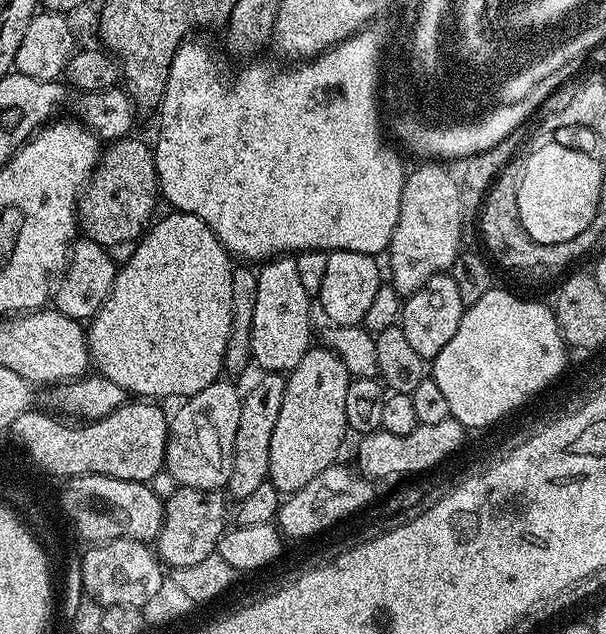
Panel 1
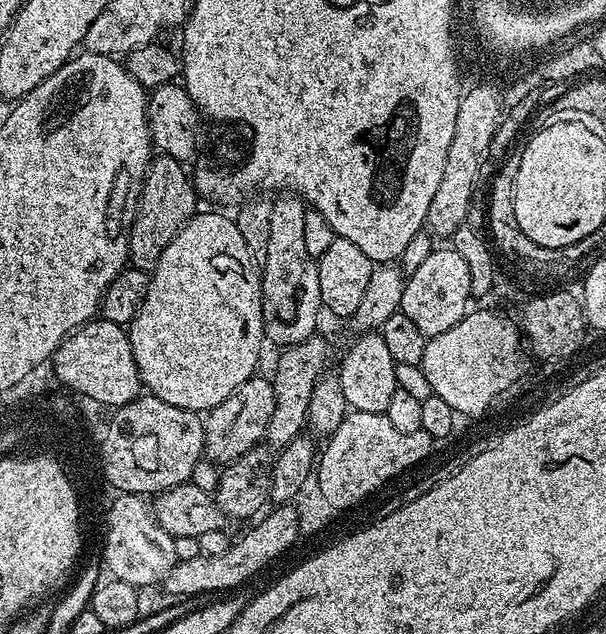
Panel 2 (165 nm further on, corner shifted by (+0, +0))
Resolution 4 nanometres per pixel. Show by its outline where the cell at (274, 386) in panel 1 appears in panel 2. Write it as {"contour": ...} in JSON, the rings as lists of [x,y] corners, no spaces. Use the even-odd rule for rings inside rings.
{"contour":[[[313,334],[304,341],[285,347],[281,352],[284,353],[277,358],[276,369],[270,372],[274,386],[274,414],[270,414],[266,437],[267,443],[276,450],[286,447],[295,436],[305,431],[310,394],[314,394],[314,386],[329,371],[328,344],[320,334]]]}

